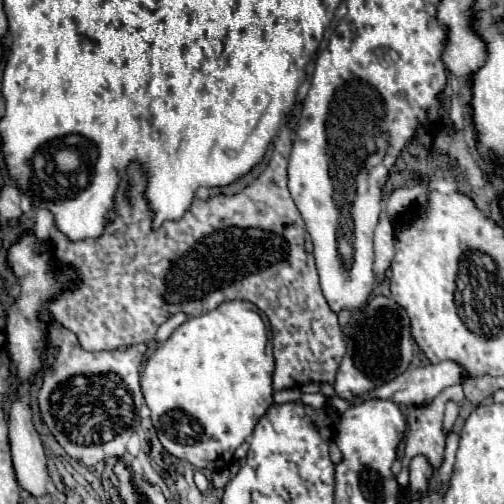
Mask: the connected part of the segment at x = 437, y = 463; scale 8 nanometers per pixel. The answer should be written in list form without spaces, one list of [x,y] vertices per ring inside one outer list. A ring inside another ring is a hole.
[[[449,386],[445,388],[431,404],[409,408],[407,412],[407,446],[405,446],[405,458],[403,458],[403,470],[397,476],[399,484],[405,488],[405,470],[407,464],[415,456],[425,456],[431,464],[431,468],[441,468],[443,464],[443,452],[445,452],[445,436],[443,436],[443,412],[447,402],[463,402],[463,388],[461,386]]]

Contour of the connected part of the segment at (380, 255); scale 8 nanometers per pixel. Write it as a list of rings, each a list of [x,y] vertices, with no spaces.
[[[383,216],[379,220],[379,226],[374,232],[374,254],[375,254],[375,278],[377,282],[381,282],[385,278],[385,270],[391,266],[393,260],[393,240],[395,240],[395,232],[393,232],[393,224]]]

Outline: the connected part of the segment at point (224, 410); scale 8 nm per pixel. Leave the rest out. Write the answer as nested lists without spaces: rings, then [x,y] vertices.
[[[233,300],[181,324],[147,360],[141,372],[141,390],[163,448],[173,456],[191,462],[195,468],[209,468],[209,464],[217,468],[227,466],[233,460],[235,450],[251,436],[259,418],[273,404],[271,376],[273,348],[269,330],[253,304]]]

